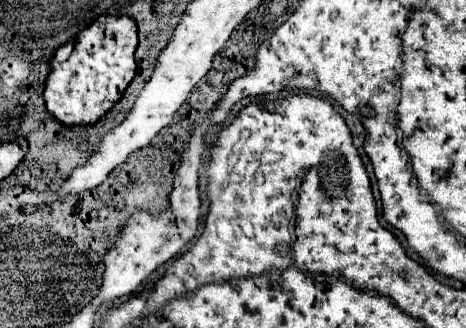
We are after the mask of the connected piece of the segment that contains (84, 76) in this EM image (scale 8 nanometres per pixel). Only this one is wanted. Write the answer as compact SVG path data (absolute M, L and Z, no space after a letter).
M99 17L77 39L59 47L51 61L51 73L45 83L47 111L63 125L95 125L105 113L109 113L131 79L137 73L135 63L137 25L129 17Z

